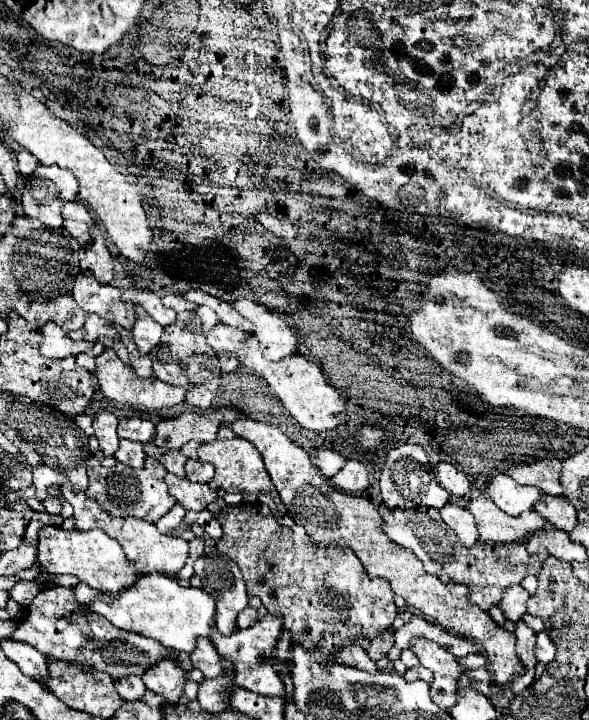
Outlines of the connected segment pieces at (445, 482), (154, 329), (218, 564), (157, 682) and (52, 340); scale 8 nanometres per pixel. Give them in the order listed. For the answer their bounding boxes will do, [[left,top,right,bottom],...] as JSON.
[[436,462,470,496],[132,306,164,354],[194,550,248,634],[142,662,186,704],[40,324,92,358]]

